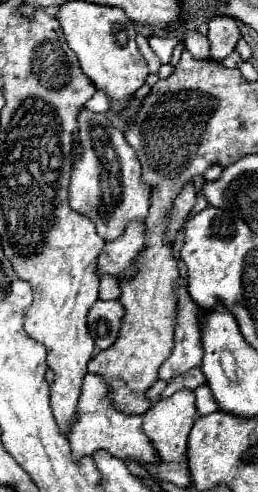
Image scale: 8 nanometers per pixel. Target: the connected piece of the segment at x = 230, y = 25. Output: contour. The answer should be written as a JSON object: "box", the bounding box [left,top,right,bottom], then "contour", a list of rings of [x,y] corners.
{"box":[208,16,242,60],"contour":[[[212,16],[208,20],[208,33],[210,42],[210,52],[214,60],[226,58],[242,38],[236,20],[226,18],[226,16]]]}

